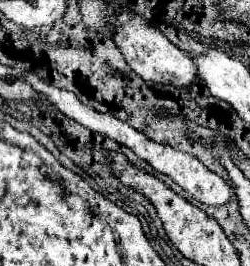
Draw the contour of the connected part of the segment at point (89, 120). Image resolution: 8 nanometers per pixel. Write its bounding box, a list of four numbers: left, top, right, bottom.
[23,71,231,205]

